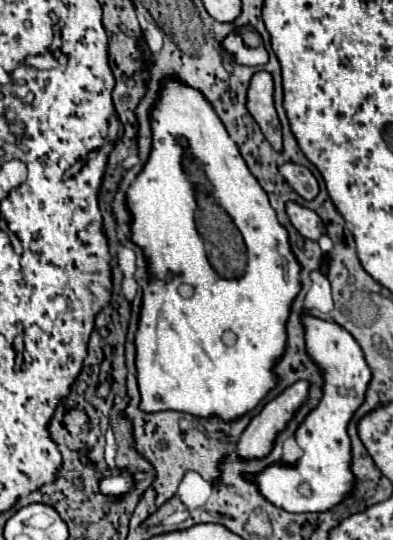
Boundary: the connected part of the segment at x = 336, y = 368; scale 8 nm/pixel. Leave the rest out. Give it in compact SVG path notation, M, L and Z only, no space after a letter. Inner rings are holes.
M314 316L302 318L306 328L306 350L310 358L322 368L324 374L324 396L302 426L296 432L296 442L304 450L304 456L296 466L274 464L256 476L248 476L258 482L260 492L274 506L286 512L328 512L348 498L356 486L356 476L352 474L352 444L348 436L348 424L354 412L362 406L366 398L366 388L370 384L370 366L364 360L364 352L358 342L338 324L326 322ZM300 484L310 486L310 496L298 492Z

